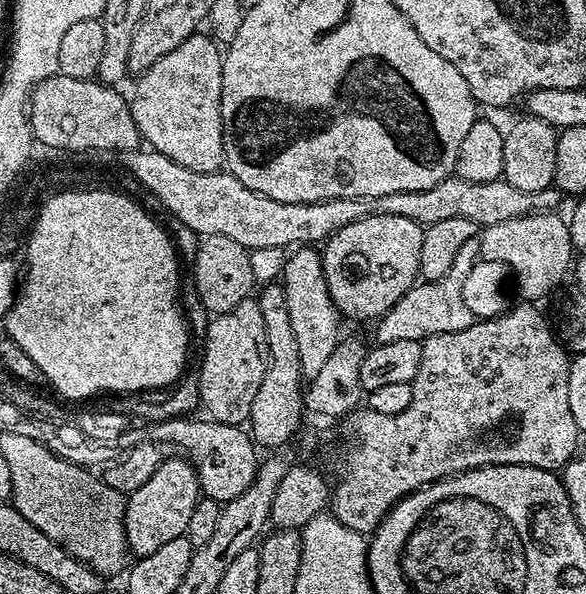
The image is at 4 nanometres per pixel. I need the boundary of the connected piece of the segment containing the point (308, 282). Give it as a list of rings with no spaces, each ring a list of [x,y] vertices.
[[[311,246],[296,247],[286,257],[281,286],[289,306],[289,320],[293,322],[293,335],[297,337],[297,358],[301,362],[303,375],[310,378],[321,374],[321,369],[341,339],[341,317],[325,282],[322,255]]]

